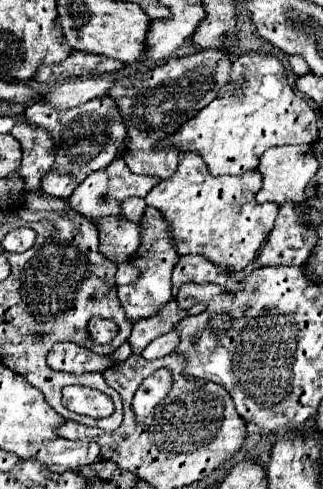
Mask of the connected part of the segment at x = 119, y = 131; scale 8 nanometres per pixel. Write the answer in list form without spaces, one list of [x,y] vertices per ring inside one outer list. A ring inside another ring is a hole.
[[[96,97],[72,109],[56,109],[48,101],[38,101],[24,111],[28,123],[44,127],[52,133],[56,143],[56,165],[42,177],[42,191],[48,195],[68,199],[70,193],[94,171],[106,167],[116,155],[126,137],[126,127],[116,109],[116,103],[110,97]],[[86,129],[86,131],[84,131]],[[60,133],[80,133],[82,137],[66,137]],[[84,133],[96,133],[96,145],[86,145]],[[80,139],[80,143],[78,143]]]

